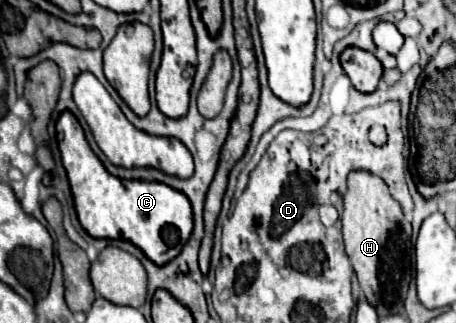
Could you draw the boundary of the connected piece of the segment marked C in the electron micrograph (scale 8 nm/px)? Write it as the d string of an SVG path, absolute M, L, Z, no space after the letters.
M62 112L56 121L58 148L68 172L74 208L82 228L92 238L128 240L156 266L172 262L190 240L194 222L192 206L184 194L158 182L120 180L112 176L88 146L82 126L72 112Z

